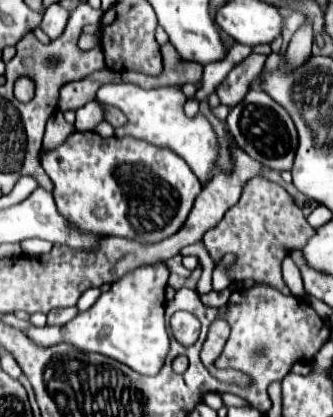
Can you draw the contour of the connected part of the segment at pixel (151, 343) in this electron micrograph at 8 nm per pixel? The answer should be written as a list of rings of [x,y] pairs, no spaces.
[[[165,263],[139,267],[131,273],[127,273],[125,277],[121,277],[119,281],[115,281],[107,293],[101,293],[101,297],[97,299],[97,303],[91,309],[87,309],[85,313],[79,313],[67,325],[63,325],[63,327],[47,327],[47,325],[45,327],[29,327],[23,333],[39,347],[51,347],[57,343],[71,343],[81,351],[95,351],[95,353],[103,353],[111,359],[117,359],[119,363],[125,363],[127,367],[131,367],[133,371],[137,371],[141,375],[157,375],[165,363],[167,353],[169,353],[169,333],[165,327],[167,279],[169,279],[169,269],[165,267]]]

